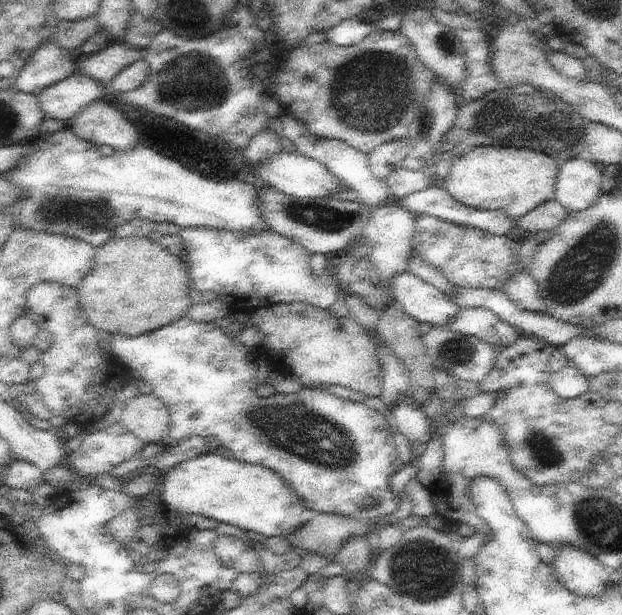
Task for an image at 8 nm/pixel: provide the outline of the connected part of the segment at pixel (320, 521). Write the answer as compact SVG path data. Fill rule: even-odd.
M317 513L311 521L284 537L296 548L304 548L334 561L335 554L348 537L365 535L373 524L367 518L356 520L346 515Z

